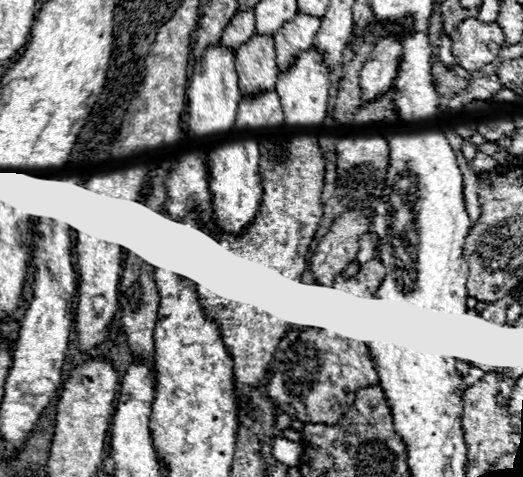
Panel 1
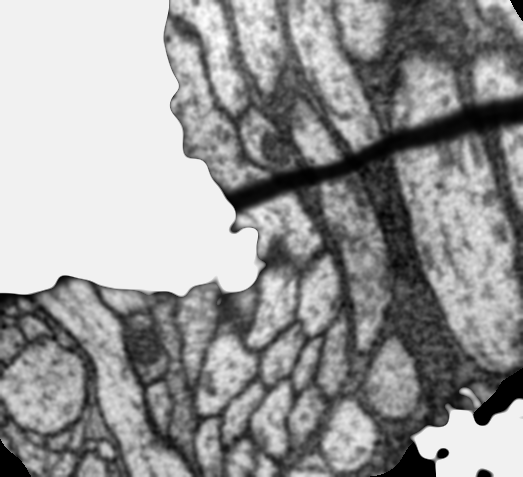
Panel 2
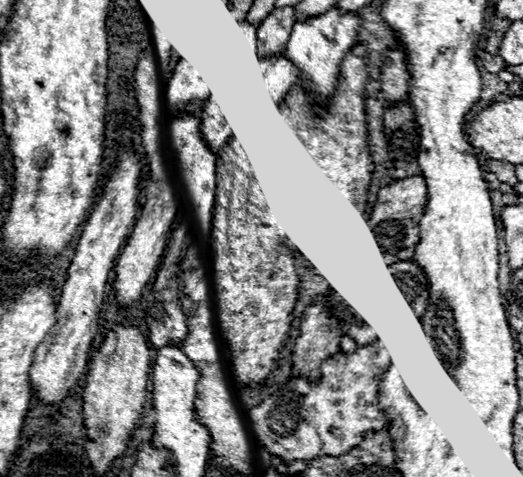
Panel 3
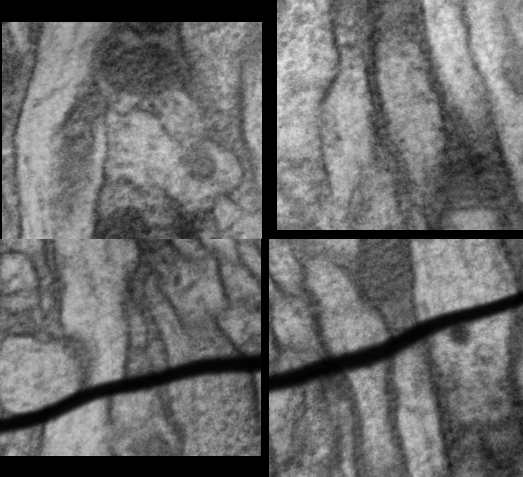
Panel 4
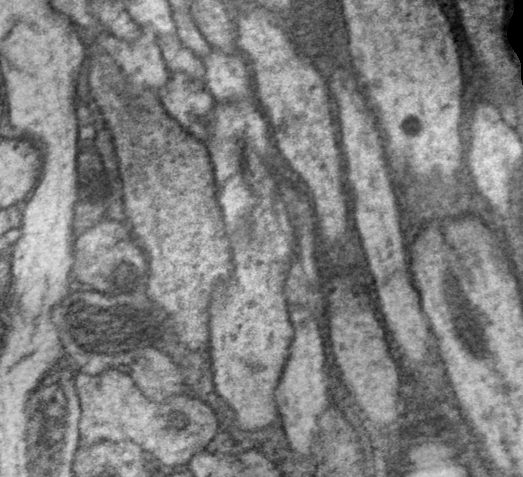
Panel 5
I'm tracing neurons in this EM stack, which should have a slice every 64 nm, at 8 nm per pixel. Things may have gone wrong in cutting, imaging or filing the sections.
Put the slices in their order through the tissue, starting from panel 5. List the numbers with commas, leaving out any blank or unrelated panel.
5, 4, 3, 2, 1

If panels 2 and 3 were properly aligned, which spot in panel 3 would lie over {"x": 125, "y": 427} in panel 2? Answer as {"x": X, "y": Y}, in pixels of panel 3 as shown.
{"x": 455, "y": 66}

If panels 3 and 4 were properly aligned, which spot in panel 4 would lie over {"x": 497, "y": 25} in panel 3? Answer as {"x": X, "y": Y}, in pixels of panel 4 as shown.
{"x": 41, "y": 255}

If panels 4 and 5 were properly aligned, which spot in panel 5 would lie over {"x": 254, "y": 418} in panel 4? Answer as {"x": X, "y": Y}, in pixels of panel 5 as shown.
{"x": 220, "y": 239}

